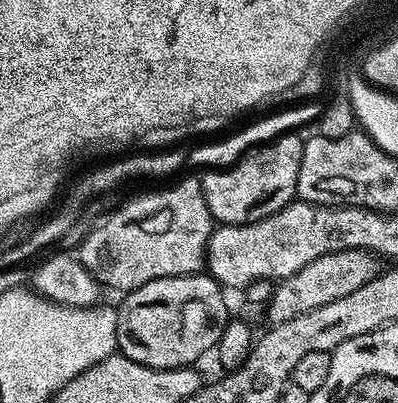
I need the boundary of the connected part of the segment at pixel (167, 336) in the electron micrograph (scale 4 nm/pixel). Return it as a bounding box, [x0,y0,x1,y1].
[116,272,230,369]

